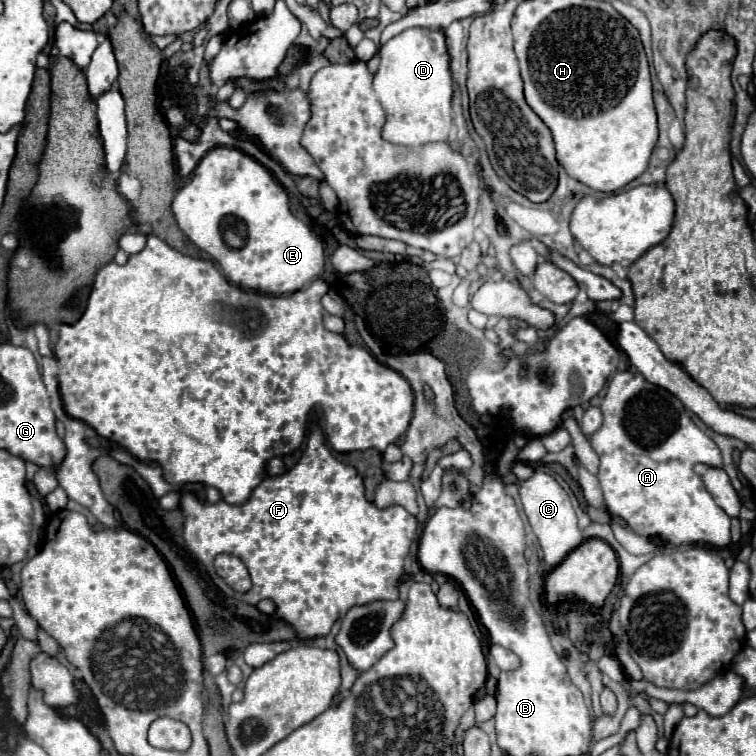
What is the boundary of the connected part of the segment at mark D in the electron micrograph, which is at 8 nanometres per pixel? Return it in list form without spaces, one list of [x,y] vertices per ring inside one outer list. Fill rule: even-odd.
[[[410,28],[402,34],[390,38],[380,48],[380,68],[374,74],[374,90],[378,100],[386,110],[386,124],[382,130],[384,140],[402,146],[420,146],[426,142],[446,142],[450,128],[452,128],[452,70],[450,70],[450,54],[446,46],[446,36],[442,30],[428,30],[428,28]]]

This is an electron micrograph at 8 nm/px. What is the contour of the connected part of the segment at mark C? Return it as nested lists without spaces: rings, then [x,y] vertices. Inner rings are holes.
[[[536,470],[528,480],[522,480],[520,484],[520,500],[524,506],[524,512],[528,516],[528,522],[542,546],[544,560],[548,566],[556,566],[564,560],[568,552],[572,552],[582,540],[582,532],[578,528],[578,520],[570,502],[570,496],[564,492],[564,488],[554,480],[554,476]]]

